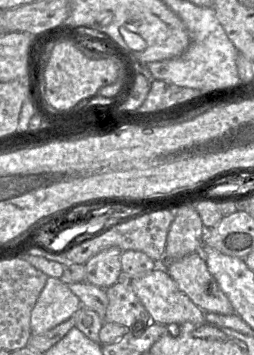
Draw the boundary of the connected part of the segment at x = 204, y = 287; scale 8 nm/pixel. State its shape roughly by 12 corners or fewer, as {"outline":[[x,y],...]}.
{"outline":[[202,251],[168,263],[179,289],[204,312],[235,313]]}

